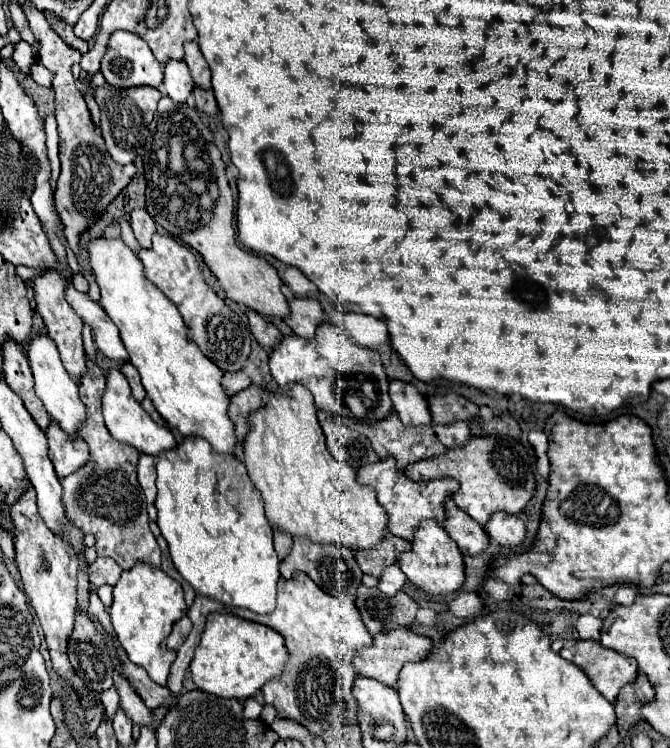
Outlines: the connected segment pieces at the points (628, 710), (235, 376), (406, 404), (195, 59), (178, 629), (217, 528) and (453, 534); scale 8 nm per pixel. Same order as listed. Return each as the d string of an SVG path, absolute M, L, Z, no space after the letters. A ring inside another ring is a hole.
M640 674L634 684L622 688L618 694L618 702L616 702L618 724L616 724L616 728L620 732L628 732L634 724L640 722L642 706L652 700L654 700L654 688L648 682L648 678L644 674Z
M240 370L240 372L226 372L224 378L222 378L222 384L228 388L228 394L236 394L240 392L242 388L248 388L252 384L252 380Z
M392 380L390 398L404 426L430 426L432 414L426 398L408 382Z
M186 42L184 44L184 52L186 52L184 62L188 64L190 74L192 74L194 82L196 82L196 86L202 88L202 90L212 90L210 70L208 70L208 64L206 64L206 60L204 60L198 44L196 42Z
M182 616L182 620L176 620L176 622L174 622L174 628L172 628L170 636L166 638L166 646L168 646L170 650L178 650L178 648L184 644L186 636L190 634L190 630L192 630L190 618L188 618L188 616Z
M186 438L176 450L158 456L156 472L158 526L170 546L170 556L180 576L200 596L208 596L232 608L248 608L258 614L272 612L276 606L280 560L272 546L272 526L264 514L264 500L252 484L244 462L232 456L212 454L204 438Z
M446 500L446 532L458 544L464 556L478 556L488 550L490 538L476 520L472 520L466 512L460 512L452 500Z

